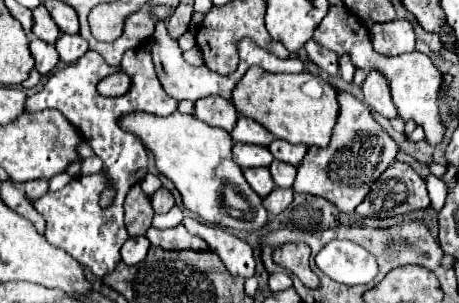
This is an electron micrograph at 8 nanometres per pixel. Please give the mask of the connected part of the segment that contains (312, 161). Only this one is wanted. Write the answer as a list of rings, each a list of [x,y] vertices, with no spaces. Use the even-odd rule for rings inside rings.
[[[340,92],[340,116],[334,128],[334,136],[330,146],[316,148],[310,146],[306,158],[298,166],[294,190],[310,192],[314,196],[322,196],[332,202],[342,214],[352,214],[354,208],[364,200],[370,192],[372,182],[390,166],[396,156],[396,142],[388,136],[388,132],[372,118],[370,110],[358,102],[354,96]]]

